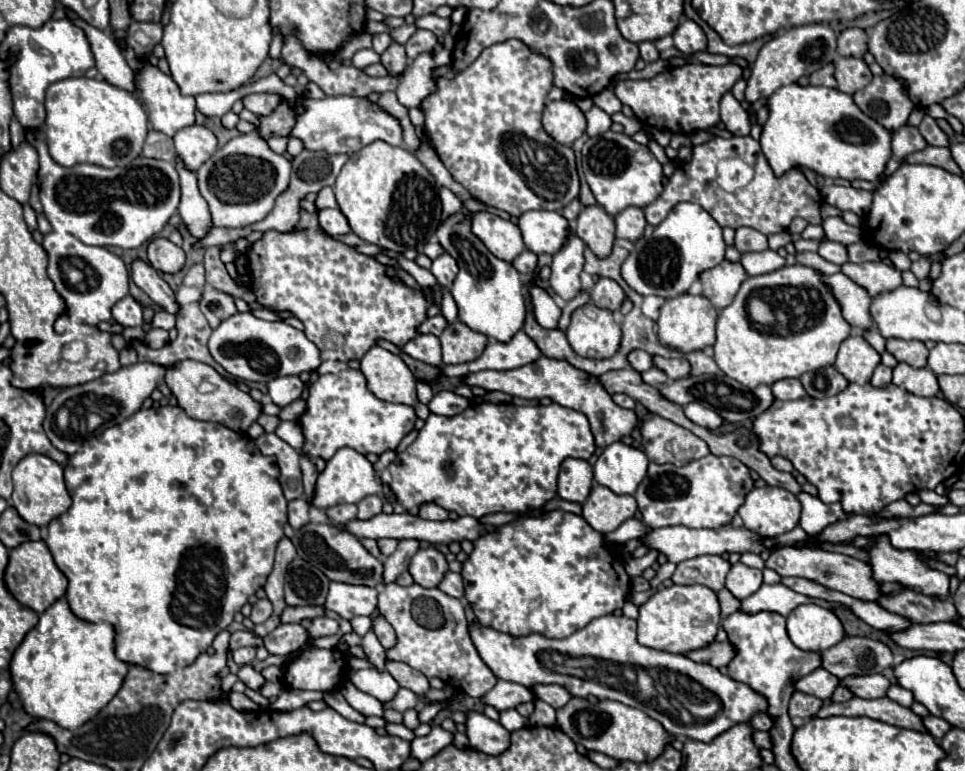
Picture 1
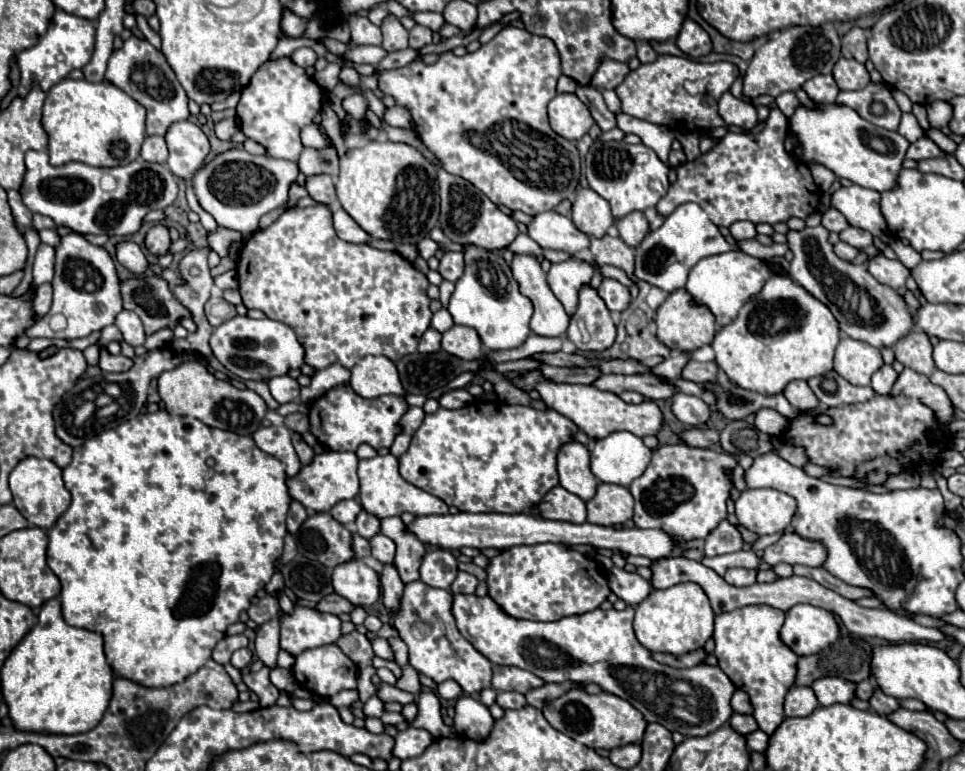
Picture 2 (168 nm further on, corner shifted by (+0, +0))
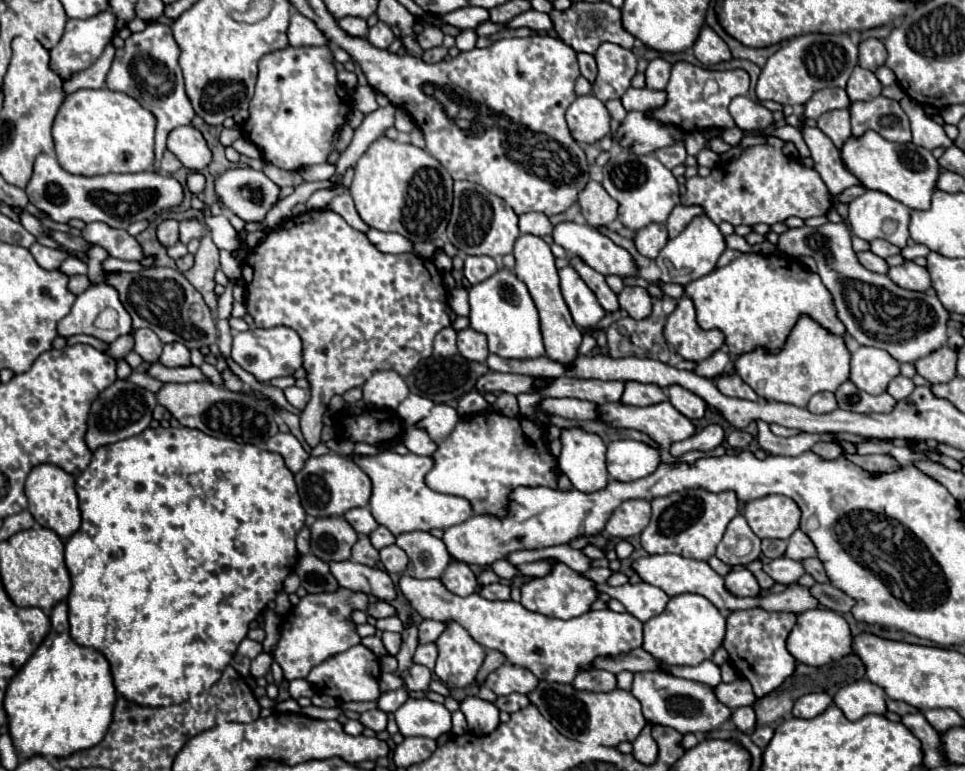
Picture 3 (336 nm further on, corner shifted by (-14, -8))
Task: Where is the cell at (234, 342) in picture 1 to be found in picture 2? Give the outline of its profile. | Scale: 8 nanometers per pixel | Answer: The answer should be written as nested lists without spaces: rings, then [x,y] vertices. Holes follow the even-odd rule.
[[[235,316],[213,330],[209,346],[215,358],[243,380],[269,380],[289,370],[299,370],[305,364],[305,348],[297,340],[293,328],[271,318],[253,320],[249,316]]]

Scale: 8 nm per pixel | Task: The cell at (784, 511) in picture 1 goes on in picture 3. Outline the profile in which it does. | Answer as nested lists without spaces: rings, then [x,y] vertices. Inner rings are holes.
[[[763,496],[747,502],[743,516],[759,538],[787,540],[799,528],[801,510],[787,496]]]

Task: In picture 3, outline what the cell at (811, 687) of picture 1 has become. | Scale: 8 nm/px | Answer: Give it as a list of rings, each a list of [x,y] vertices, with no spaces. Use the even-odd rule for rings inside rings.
[[[869,680],[853,682],[835,694],[835,704],[849,720],[859,720],[865,714],[885,714],[885,690]]]

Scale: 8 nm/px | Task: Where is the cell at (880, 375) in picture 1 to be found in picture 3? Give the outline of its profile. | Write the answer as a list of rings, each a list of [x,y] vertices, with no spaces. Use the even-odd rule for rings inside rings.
[[[895,376],[887,388],[887,392],[895,398],[895,400],[903,400],[907,398],[911,392],[913,392],[915,384],[911,378],[905,378],[905,376]]]

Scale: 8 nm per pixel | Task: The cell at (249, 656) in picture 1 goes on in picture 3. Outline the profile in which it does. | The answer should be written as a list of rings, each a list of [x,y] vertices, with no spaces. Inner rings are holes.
[[[261,652],[253,662],[251,662],[251,674],[255,676],[255,678],[259,678],[259,676],[265,676],[269,670],[271,670],[271,654],[267,654],[267,652]]]

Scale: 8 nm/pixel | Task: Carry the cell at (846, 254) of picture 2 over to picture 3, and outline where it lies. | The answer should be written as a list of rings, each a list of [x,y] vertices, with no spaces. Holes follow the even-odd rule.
[[[859,252],[857,258],[859,258],[859,262],[861,262],[867,270],[871,270],[871,272],[877,272],[877,274],[887,274],[887,272],[889,272],[887,262],[885,262],[883,258],[875,256],[873,252]]]

